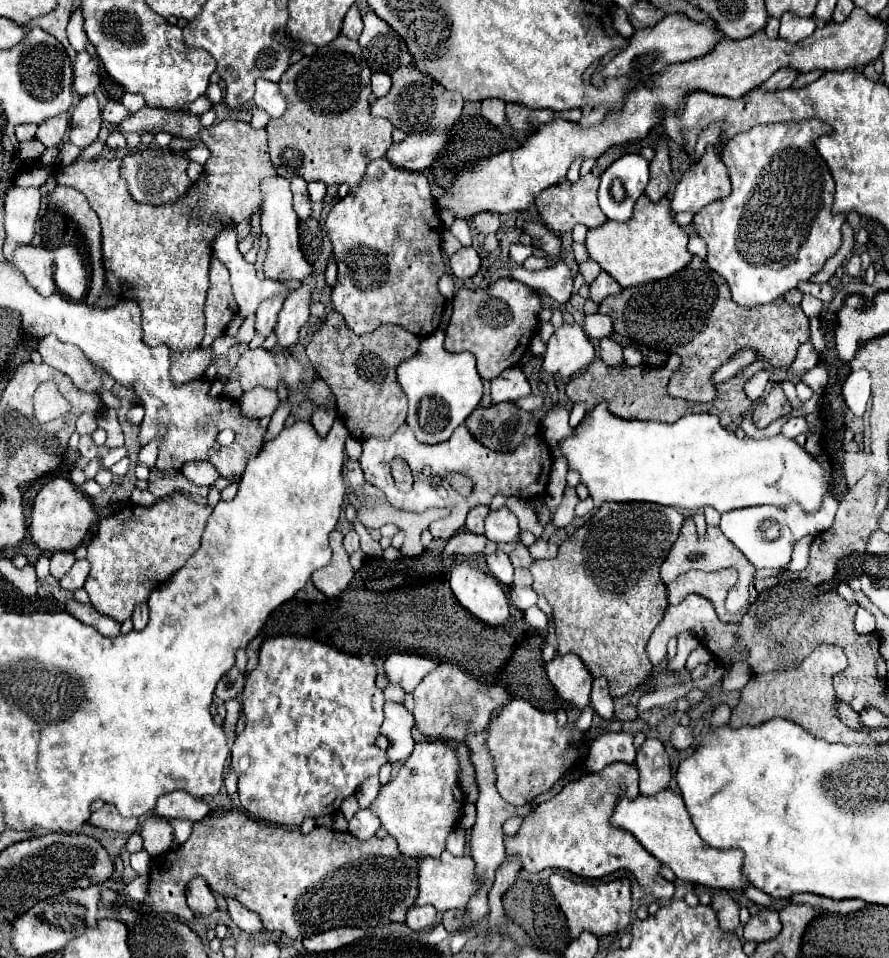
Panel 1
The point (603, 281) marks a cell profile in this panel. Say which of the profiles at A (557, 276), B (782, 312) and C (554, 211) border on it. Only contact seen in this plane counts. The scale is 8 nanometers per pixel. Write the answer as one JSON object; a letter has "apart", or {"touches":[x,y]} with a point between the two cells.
{"A":"apart","B":{"touches":[609,295]},"C":"apart"}

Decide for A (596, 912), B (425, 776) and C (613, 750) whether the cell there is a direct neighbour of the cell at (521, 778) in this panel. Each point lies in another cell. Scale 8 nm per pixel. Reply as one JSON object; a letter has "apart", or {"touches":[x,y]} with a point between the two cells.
{"A":"apart","B":"apart","C":{"touches":[588,749]}}

